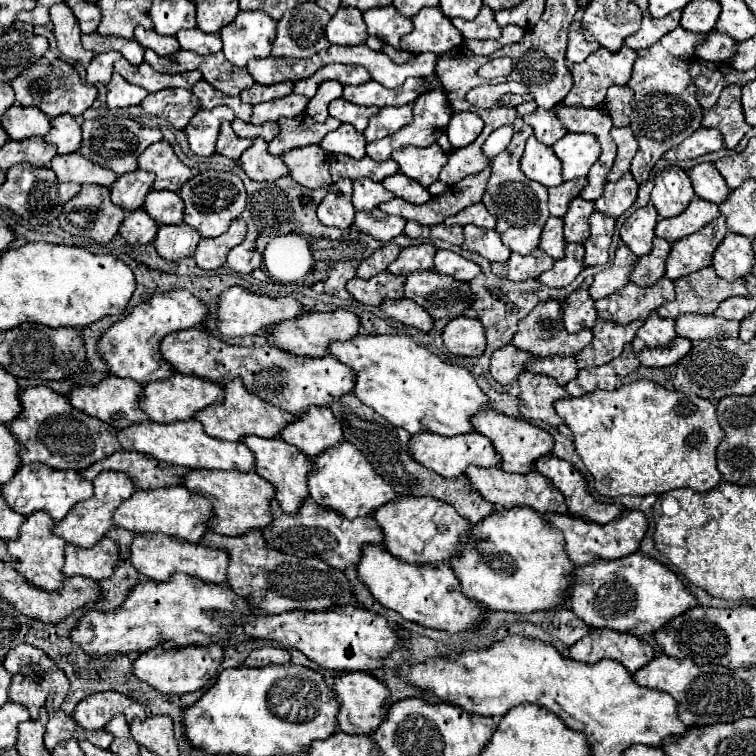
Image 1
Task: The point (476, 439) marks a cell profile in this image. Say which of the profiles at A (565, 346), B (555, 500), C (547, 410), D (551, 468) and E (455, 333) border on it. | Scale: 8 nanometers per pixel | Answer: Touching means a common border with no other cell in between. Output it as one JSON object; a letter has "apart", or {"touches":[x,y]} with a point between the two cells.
{"A":"apart","B":{"touches":[480,467]},"C":"apart","D":"apart","E":"apart"}

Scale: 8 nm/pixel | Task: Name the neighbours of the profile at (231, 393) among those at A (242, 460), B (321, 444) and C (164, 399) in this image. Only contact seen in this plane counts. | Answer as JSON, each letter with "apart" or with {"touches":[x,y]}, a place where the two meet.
{"A":{"touches":[211,435]},"B":{"touches":[287,425]},"C":{"touches":[213,403]}}

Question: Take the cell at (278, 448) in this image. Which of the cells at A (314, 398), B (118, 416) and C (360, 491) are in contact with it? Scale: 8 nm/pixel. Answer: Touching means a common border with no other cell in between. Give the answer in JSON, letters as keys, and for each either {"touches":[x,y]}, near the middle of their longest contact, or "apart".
{"A":"apart","B":"apart","C":{"touches":[307,477]}}

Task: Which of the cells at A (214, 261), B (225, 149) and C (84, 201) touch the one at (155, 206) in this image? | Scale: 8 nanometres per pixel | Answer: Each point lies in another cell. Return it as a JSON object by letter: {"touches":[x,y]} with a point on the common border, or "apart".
{"A":"apart","B":"apart","C":"apart"}

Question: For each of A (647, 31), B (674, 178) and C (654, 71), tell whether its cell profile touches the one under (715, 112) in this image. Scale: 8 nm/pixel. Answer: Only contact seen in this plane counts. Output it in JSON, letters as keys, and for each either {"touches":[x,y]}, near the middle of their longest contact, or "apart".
{"A":"apart","B":"apart","C":{"touches":[701,118]}}

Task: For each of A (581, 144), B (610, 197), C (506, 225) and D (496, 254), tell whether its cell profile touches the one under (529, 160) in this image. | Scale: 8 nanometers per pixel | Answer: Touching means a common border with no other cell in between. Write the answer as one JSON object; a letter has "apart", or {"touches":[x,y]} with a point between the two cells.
{"A":{"touches":[559,161]},"B":"apart","C":{"touches":[523,172]},"D":"apart"}

